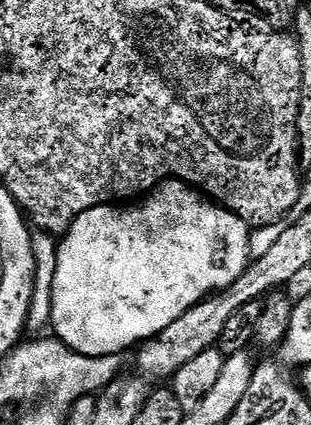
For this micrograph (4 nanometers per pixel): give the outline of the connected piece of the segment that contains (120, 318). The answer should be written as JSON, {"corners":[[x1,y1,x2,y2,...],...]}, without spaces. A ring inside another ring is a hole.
{"corners":[[164,179,146,198,134,205,94,207,81,213,81,217,77,217,77,221,73,221,73,225,67,230,66,235,62,236,60,243,63,244,60,245,59,252,54,252,53,255,57,261,57,273,53,277,53,313,49,327,54,338,69,345,69,349,73,349,85,357,123,355,130,347,138,348,157,333,169,329,169,325,173,325,173,321,177,321,177,317,181,317,181,313,193,309,202,299,214,295,216,291,224,291,226,287,233,285,233,281,237,281,237,277,241,277,241,273,245,273,247,264,252,260,251,234,249,224,240,215,235,215,227,207,222,207,220,203,215,202,214,199,208,199,202,191,181,179]]}

